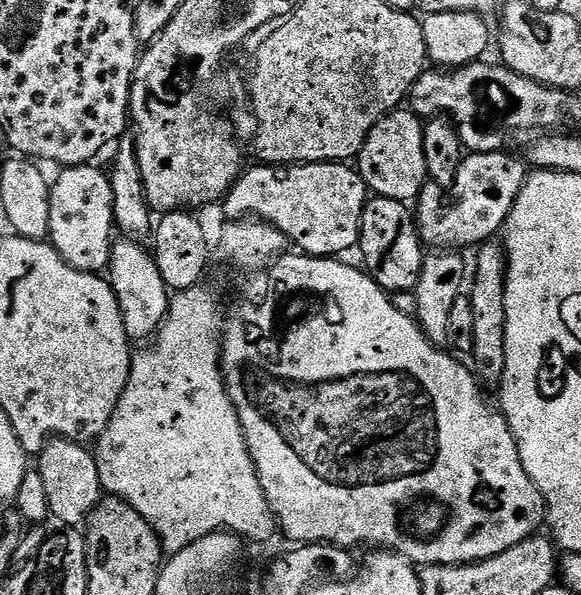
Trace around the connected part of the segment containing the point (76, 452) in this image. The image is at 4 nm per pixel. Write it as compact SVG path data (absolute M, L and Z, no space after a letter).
M52 437L43 446L37 463L37 470L45 484L50 518L60 519L63 522L60 524L67 529L86 524L87 516L105 495L94 454L84 444L74 443L71 439Z

